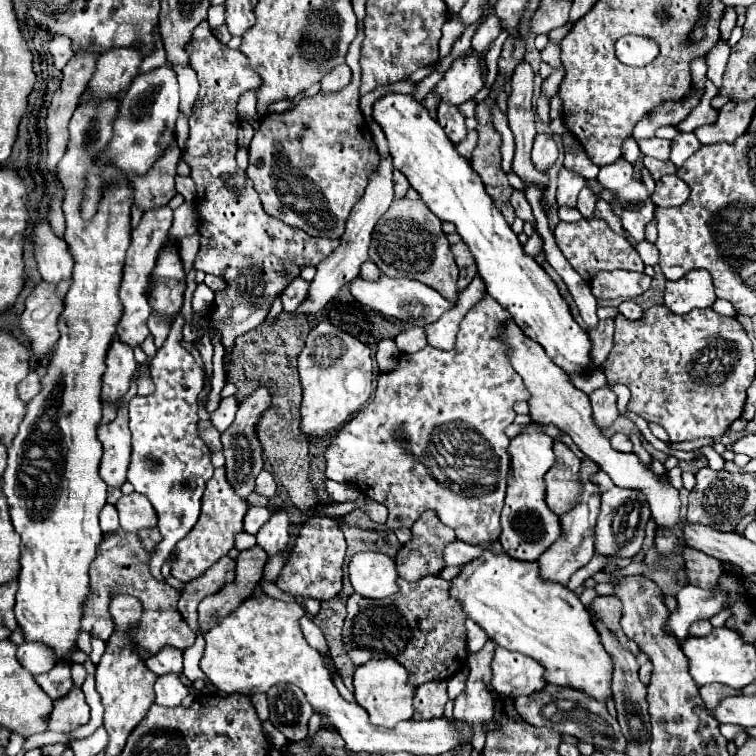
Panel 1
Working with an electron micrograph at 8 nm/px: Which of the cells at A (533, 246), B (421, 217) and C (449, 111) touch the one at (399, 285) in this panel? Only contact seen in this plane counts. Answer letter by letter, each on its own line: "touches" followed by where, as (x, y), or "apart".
A: apart
B: touches (422, 283)
C: apart

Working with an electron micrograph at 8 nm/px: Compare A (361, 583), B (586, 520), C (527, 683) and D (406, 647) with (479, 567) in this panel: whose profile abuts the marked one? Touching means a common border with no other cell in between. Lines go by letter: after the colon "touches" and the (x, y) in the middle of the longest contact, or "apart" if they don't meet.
A: apart
B: touches (546, 578)
C: touches (528, 657)
D: touches (456, 601)

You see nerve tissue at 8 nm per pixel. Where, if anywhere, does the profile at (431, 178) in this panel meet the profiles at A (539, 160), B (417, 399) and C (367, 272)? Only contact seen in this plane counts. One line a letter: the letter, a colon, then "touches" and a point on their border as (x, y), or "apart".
A: apart
B: touches (500, 304)
C: apart

